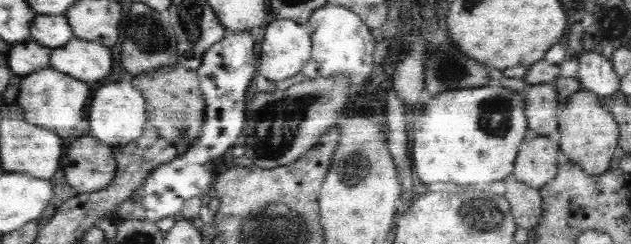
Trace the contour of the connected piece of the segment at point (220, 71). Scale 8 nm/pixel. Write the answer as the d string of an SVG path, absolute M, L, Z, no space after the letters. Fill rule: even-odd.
M249 30L242 32L226 32L221 41L214 43L205 53L201 65L196 72L200 80L200 91L206 102L205 124L195 144L188 151L173 159L170 163L159 165L145 179L141 187L133 191L133 195L117 205L110 214L117 224L122 221L149 221L156 223L167 217L174 217L181 212L183 203L195 195L202 196L209 192L220 171L215 160L229 161L231 149L240 144L246 123L247 107L245 93L249 85L253 85L257 74L255 48L257 39ZM215 169L215 171L213 171ZM139 193L140 199L133 197Z

